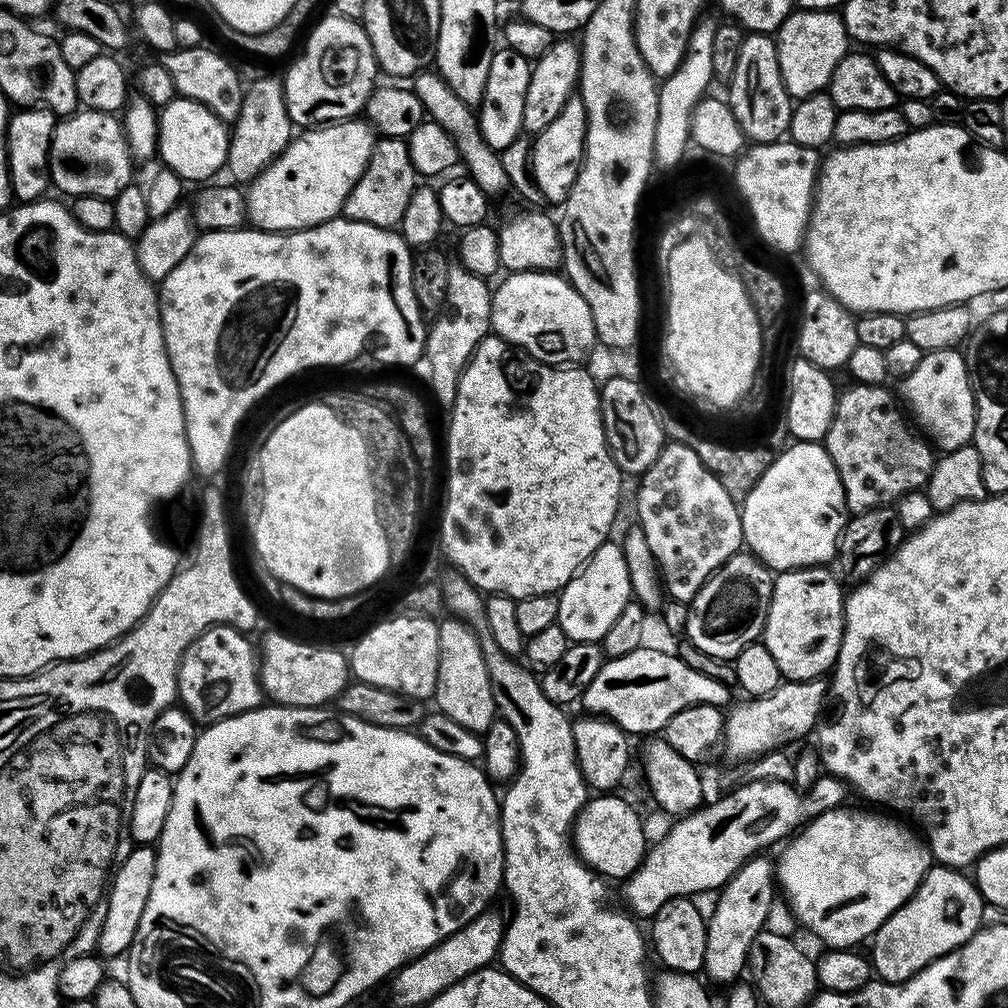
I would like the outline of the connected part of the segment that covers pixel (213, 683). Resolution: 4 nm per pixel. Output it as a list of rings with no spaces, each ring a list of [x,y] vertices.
[[[211,626],[189,645],[180,659],[177,676],[177,695],[186,703],[200,706],[200,718],[204,724],[216,723],[228,716],[237,716],[261,707],[265,701],[259,680],[257,649],[232,626]]]

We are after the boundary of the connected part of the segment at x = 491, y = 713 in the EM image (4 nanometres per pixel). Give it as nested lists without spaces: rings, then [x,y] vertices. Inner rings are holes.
[[[455,618],[440,620],[440,665],[438,666],[438,678],[436,679],[436,690],[434,700],[440,703],[440,708],[445,717],[451,719],[458,726],[462,726],[464,731],[469,734],[487,733],[497,719],[496,703],[494,694],[490,686],[488,671],[484,665],[484,652],[480,648],[480,640],[477,633],[473,632],[463,621]]]

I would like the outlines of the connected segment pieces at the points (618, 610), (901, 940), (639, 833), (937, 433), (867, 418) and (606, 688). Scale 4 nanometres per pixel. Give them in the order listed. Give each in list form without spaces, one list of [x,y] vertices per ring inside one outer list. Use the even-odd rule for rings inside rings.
[[[606,542],[592,556],[592,559],[584,565],[583,569],[576,573],[572,583],[567,584],[559,593],[558,614],[556,623],[569,638],[569,641],[578,644],[590,644],[603,641],[610,629],[614,626],[616,619],[626,610],[626,606],[633,599],[630,574],[627,570],[627,562],[624,561],[624,554],[619,543]]]
[[[936,866],[925,876],[919,892],[889,918],[882,929],[884,949],[874,956],[874,968],[886,984],[905,984],[936,960],[962,947],[981,931],[986,901],[961,871]]]
[[[600,794],[585,803],[574,821],[572,844],[581,863],[591,871],[607,879],[625,880],[640,869],[647,855],[648,841],[633,806],[616,795]]]
[[[960,354],[929,355],[924,363],[907,380],[903,381],[902,384],[905,394],[908,395],[909,409],[907,408],[907,411],[910,413],[910,416],[910,411],[912,411],[913,417],[911,416],[911,419],[914,421],[915,427],[944,454],[954,452],[959,448],[969,447],[973,443],[976,435],[976,398],[974,395],[974,384],[970,379],[970,368],[968,372],[963,358],[956,355]]]
[[[853,383],[851,387],[839,393],[836,419],[832,422],[832,431],[826,437],[826,447],[840,474],[849,509],[856,514],[867,514],[881,506],[895,505],[910,492],[927,489],[932,470],[936,467],[937,457],[932,456],[933,445],[909,423],[903,411],[900,413],[896,409],[887,387],[871,388],[857,383]]]
[[[637,650],[609,659],[584,692],[582,705],[588,711],[585,713],[611,721],[626,733],[637,732],[640,738],[644,738],[649,734],[663,733],[682,710],[695,708],[698,704],[724,706],[728,692],[723,682],[694,670],[679,655],[653,655]]]

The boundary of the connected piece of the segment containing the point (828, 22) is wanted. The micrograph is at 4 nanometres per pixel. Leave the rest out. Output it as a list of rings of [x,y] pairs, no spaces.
[[[793,10],[775,33],[776,53],[778,54],[778,66],[780,67],[780,79],[784,81],[784,90],[793,98],[812,96],[815,92],[823,92],[827,89],[832,72],[838,66],[843,56],[850,51],[850,37],[844,25],[843,15],[839,11],[819,12],[818,10]]]

